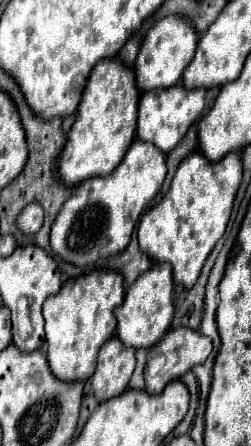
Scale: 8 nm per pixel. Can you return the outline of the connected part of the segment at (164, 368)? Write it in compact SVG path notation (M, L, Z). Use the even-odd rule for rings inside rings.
M179 327L179 329L173 329L169 331L163 339L161 339L161 345L157 343L155 347L149 349L149 355L147 355L147 363L144 371L145 377L145 391L147 393L161 393L165 389L165 385L177 377L181 377L183 373L187 373L193 365L199 365L199 363L205 363L205 359L209 357L213 345L211 345L211 339L189 329L189 327Z

